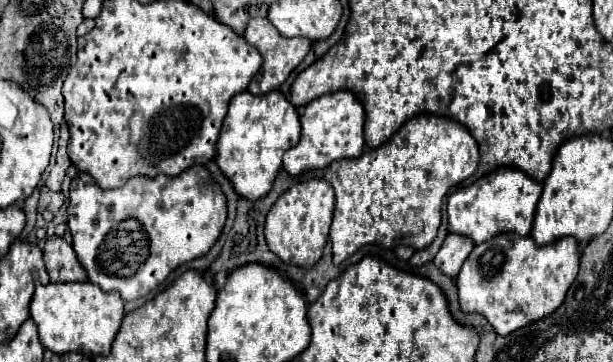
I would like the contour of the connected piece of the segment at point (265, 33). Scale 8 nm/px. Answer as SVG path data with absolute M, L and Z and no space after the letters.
M254 17L254 19L250 19L246 31L242 33L242 37L250 45L254 45L260 51L262 59L264 59L260 71L256 73L256 77L248 85L248 91L252 95L264 95L264 93L270 93L270 91L278 89L288 79L288 75L300 65L300 61L306 57L306 53L310 51L310 45L312 45L312 41L304 39L304 37L292 37L292 39L282 37L278 33L278 29L266 17Z

